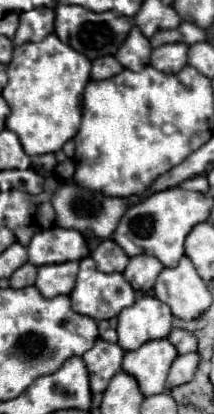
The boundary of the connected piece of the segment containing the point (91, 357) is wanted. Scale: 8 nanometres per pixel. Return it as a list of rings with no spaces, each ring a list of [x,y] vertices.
[[[97,340],[95,346],[83,354],[83,360],[89,370],[89,384],[91,392],[99,394],[105,392],[109,380],[121,370],[121,360],[123,360],[123,350],[119,344],[111,344],[105,340]]]

